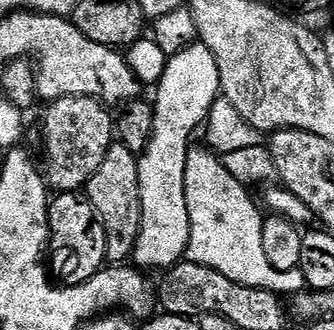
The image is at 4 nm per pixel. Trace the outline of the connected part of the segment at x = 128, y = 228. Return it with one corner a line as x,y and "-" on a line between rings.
113,142
106,161
98,165
98,173
90,177
86,198
96,206
106,233
106,260
112,265
124,265
136,254
136,242
142,225
142,193
138,190
138,155
122,142

